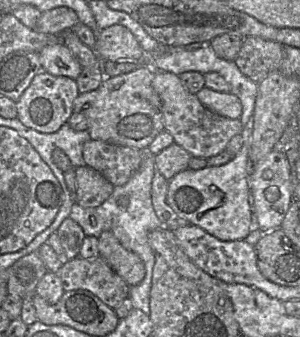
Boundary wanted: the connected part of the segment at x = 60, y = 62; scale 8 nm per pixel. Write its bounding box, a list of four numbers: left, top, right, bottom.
[38,42,83,80]

